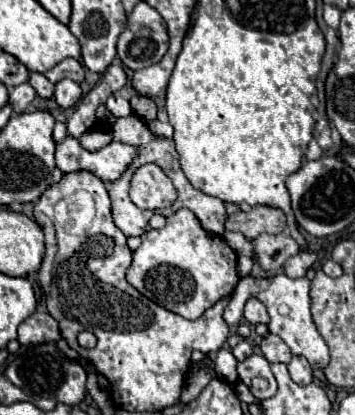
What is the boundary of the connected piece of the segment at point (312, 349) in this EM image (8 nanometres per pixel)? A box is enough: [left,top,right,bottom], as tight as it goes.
[223,275,329,369]

